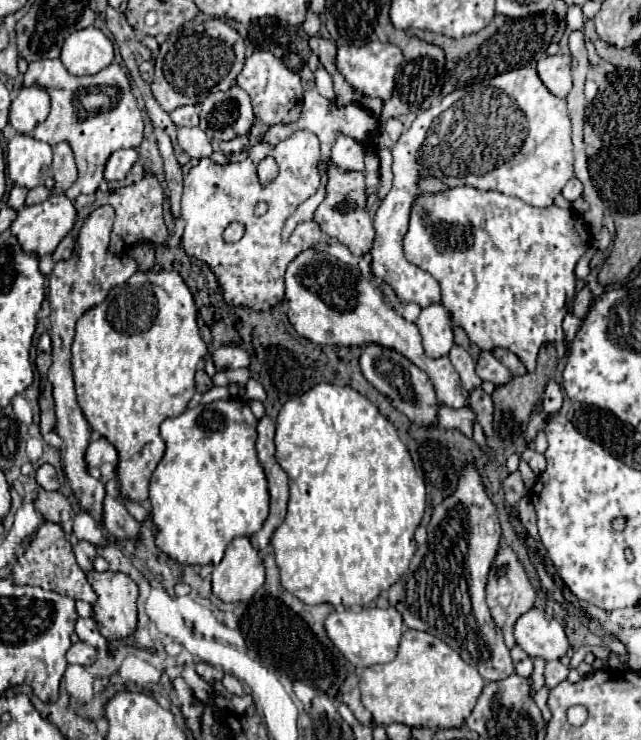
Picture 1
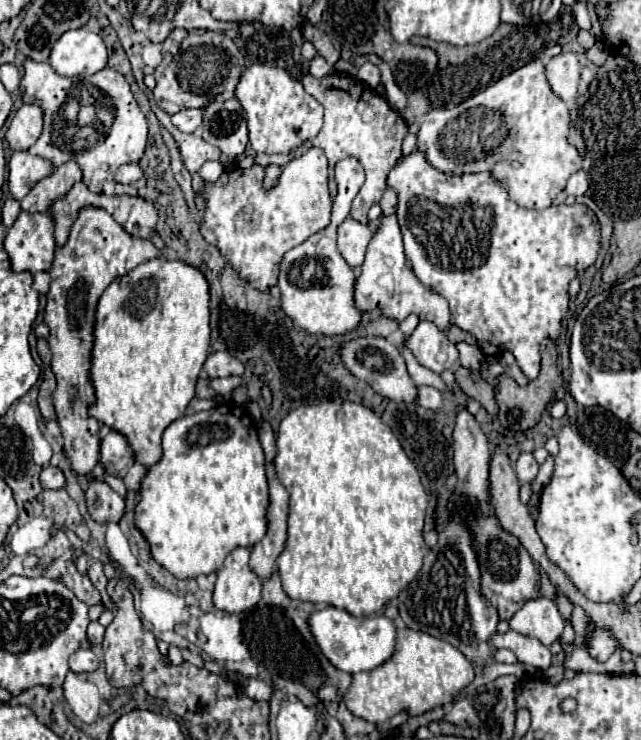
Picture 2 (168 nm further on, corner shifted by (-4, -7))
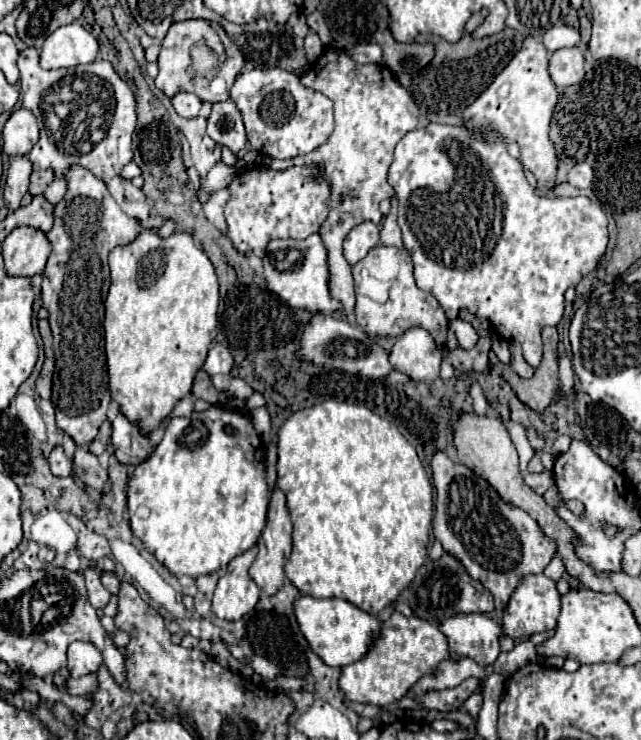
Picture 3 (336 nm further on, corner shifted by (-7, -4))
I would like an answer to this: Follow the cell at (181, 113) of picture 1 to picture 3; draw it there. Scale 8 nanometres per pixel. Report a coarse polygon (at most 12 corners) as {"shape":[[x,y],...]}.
{"shape":[[179,93],[171,99],[175,111],[185,119],[197,117],[199,97]]}

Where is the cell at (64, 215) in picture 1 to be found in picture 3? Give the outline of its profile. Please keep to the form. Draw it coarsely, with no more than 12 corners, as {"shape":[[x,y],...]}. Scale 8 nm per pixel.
{"shape":[[32,227],[16,228],[3,241],[5,271],[43,273],[49,239]]}

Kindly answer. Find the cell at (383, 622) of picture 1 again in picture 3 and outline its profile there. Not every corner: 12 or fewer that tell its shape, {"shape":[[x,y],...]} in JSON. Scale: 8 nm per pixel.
{"shape":[[301,595],[311,649],[345,667],[369,653],[381,621],[345,599]]}

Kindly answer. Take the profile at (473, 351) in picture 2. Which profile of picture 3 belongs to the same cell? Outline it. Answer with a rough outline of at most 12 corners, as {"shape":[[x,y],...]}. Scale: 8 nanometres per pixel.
{"shape":[[461,319],[451,321],[461,349],[473,349],[477,331]]}

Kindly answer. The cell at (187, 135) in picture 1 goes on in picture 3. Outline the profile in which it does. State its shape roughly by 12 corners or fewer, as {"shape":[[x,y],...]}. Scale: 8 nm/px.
{"shape":[[227,189],[213,191],[203,203],[205,217],[225,233]]}

